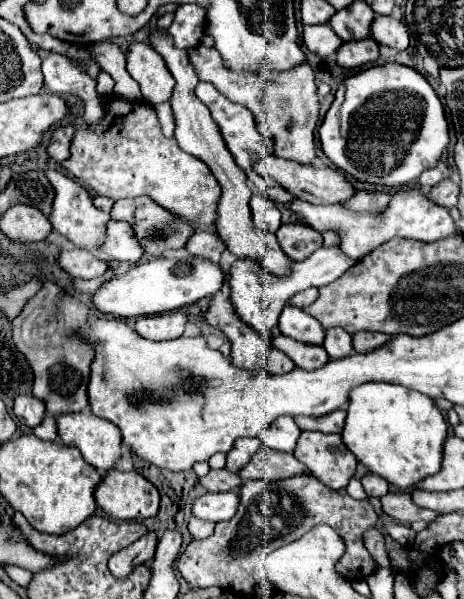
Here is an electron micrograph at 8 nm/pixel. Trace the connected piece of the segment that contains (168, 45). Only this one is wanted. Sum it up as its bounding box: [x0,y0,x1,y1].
[150,28,290,274]

